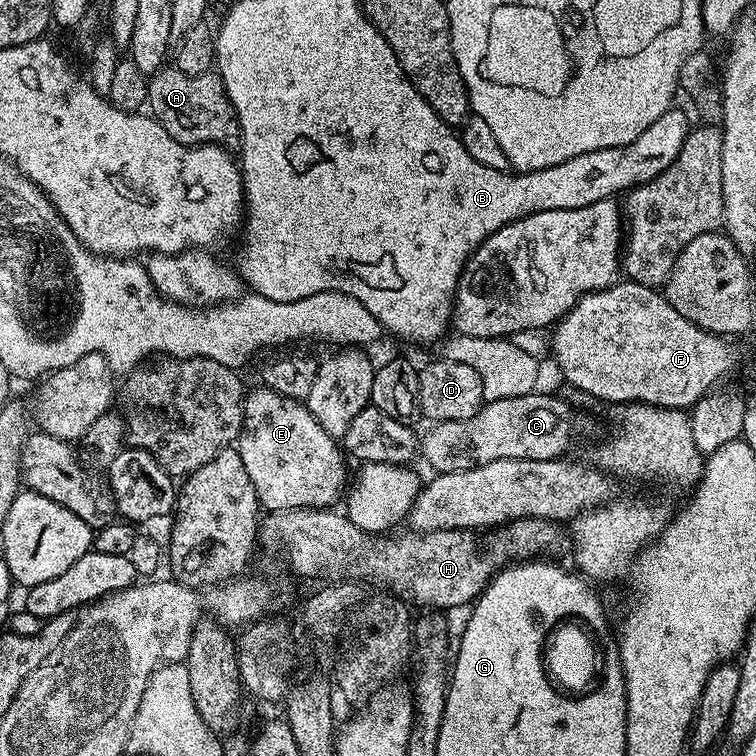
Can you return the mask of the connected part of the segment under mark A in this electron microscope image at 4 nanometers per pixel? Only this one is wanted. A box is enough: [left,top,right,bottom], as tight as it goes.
[147,66,241,150]

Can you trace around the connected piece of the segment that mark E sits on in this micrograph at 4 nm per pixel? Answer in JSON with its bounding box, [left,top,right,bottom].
[238,386,350,512]

